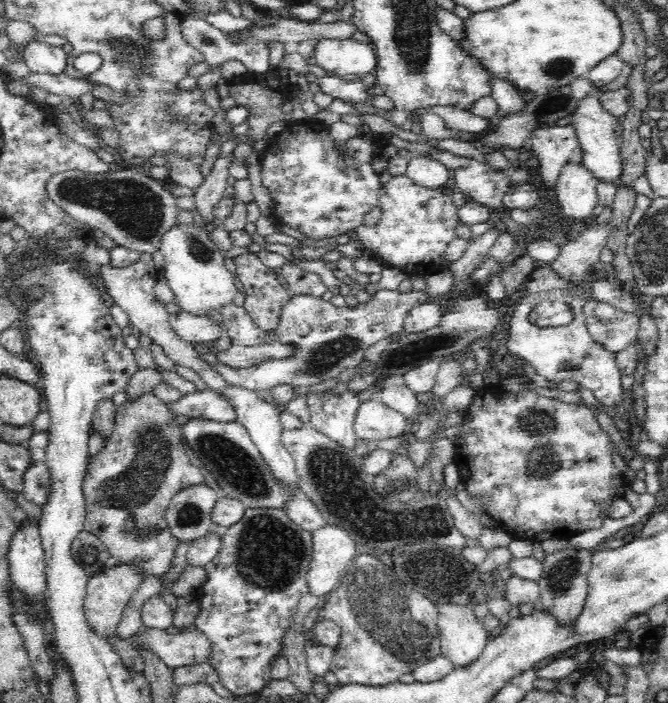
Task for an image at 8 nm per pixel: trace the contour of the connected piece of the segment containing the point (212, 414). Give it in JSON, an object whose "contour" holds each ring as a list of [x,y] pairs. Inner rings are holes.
{"contour":[[[210,390],[186,394],[175,404],[168,405],[173,416],[183,415],[187,418],[203,418],[216,422],[236,422],[237,412],[223,397]]]}

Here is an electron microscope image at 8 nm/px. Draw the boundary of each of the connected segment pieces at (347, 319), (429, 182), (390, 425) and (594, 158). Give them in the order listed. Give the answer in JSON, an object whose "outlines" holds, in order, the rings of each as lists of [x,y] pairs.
{"outlines":[[[[381,289],[368,296],[366,302],[354,308],[334,306],[332,302],[308,294],[293,295],[284,305],[280,322],[274,330],[264,330],[250,316],[244,305],[230,302],[218,307],[226,334],[232,345],[257,346],[279,343],[288,345],[294,352],[286,358],[262,360],[248,368],[231,368],[224,364],[213,364],[223,374],[227,384],[242,386],[250,391],[270,390],[288,386],[303,392],[310,386],[336,379],[344,370],[364,362],[364,354],[370,346],[403,330],[403,322],[410,308],[428,302],[426,289],[400,294],[397,290]]],[[[412,155],[408,160],[405,175],[414,182],[414,184],[440,189],[447,184],[449,179],[448,169],[435,160],[428,160],[425,156]]],[[[379,399],[361,401],[356,411],[353,430],[358,440],[370,443],[386,438],[405,437],[406,421],[401,412],[388,408]]],[[[592,94],[577,102],[576,108],[573,109],[565,122],[572,124],[579,146],[582,148],[582,163],[586,165],[586,168],[594,172],[597,179],[602,177],[606,181],[617,182],[621,177],[621,160],[619,157],[621,143],[614,134],[618,118],[608,115],[608,112],[601,107],[597,95]]]]}

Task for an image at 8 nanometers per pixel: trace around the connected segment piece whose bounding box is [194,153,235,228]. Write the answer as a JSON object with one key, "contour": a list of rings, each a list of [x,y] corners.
{"contour":[[[230,153],[216,159],[202,186],[194,192],[196,216],[204,220],[210,228],[218,225],[213,217],[212,209],[217,202],[226,197],[226,186],[228,186],[226,182],[230,176],[230,166],[234,162],[234,155],[235,153]]]}

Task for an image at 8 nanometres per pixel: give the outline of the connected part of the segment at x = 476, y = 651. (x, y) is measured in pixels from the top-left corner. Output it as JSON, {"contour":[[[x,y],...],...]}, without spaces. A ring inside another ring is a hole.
{"contour":[[[435,604],[437,640],[441,653],[458,668],[472,662],[483,651],[489,632],[478,622],[473,605]]]}

